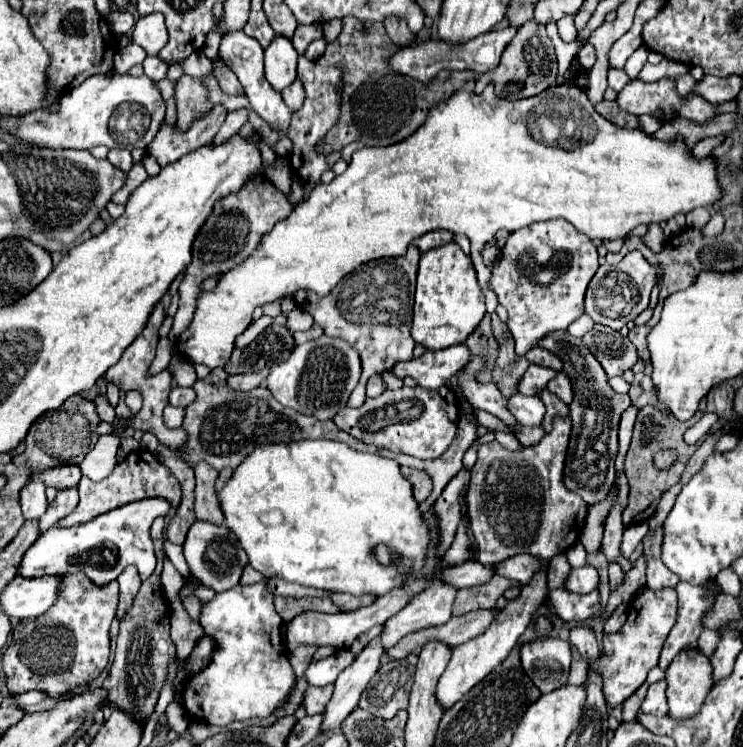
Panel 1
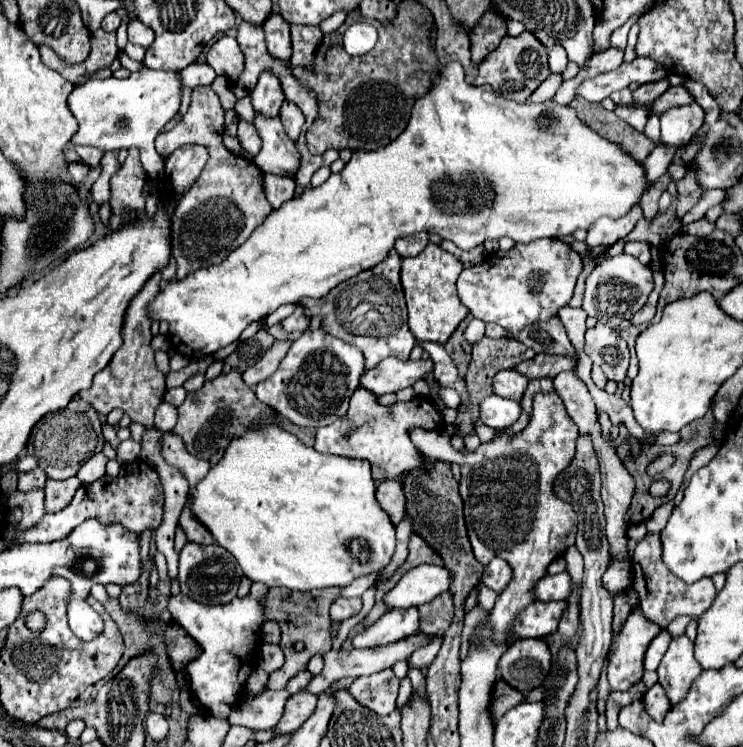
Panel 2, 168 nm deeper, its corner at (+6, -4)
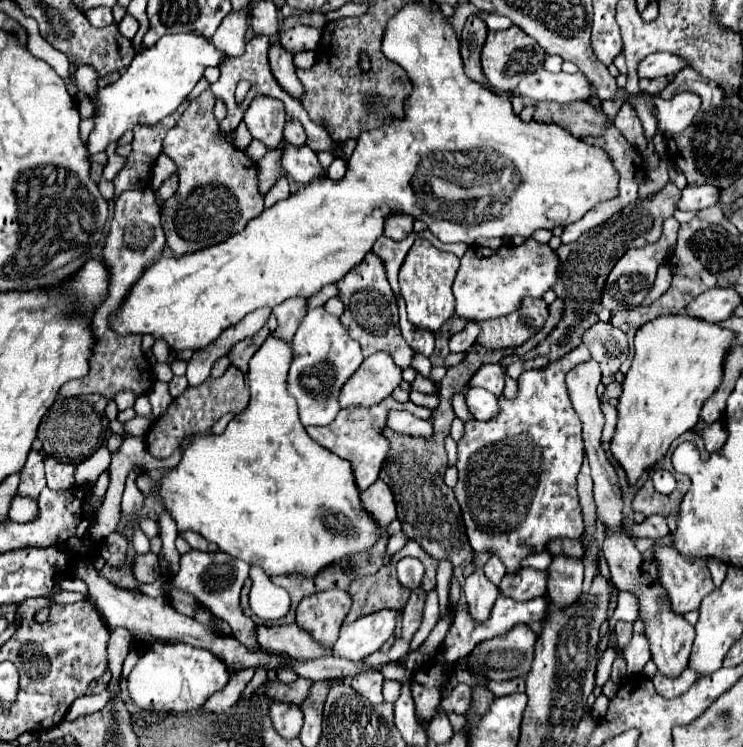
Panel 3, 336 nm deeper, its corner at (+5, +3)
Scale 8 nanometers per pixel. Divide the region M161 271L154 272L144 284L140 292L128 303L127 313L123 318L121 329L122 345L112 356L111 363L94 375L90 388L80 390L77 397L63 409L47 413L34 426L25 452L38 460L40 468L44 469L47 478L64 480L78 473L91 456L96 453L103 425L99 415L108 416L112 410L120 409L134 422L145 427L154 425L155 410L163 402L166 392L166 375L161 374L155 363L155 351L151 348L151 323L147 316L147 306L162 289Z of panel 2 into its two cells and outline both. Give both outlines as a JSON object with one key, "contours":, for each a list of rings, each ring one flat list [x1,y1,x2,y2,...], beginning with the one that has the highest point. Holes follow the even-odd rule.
{"contours":[[[161,271,154,272,140,292,128,303,127,313,123,318,121,329,122,345,112,356,111,363,94,375,90,388,80,390,77,397,85,400,95,408,98,414,108,416,112,410,120,409,134,422,145,427,154,425,155,410,163,402,166,392,166,375,161,374,155,363,155,351,151,348,151,323,147,316,147,306,162,289]],[[73,397,63,409,47,413,34,426,25,452,38,460,40,468,44,469,47,478,64,480,78,473,91,456,96,453,103,425,100,424,98,412,80,397]]]}

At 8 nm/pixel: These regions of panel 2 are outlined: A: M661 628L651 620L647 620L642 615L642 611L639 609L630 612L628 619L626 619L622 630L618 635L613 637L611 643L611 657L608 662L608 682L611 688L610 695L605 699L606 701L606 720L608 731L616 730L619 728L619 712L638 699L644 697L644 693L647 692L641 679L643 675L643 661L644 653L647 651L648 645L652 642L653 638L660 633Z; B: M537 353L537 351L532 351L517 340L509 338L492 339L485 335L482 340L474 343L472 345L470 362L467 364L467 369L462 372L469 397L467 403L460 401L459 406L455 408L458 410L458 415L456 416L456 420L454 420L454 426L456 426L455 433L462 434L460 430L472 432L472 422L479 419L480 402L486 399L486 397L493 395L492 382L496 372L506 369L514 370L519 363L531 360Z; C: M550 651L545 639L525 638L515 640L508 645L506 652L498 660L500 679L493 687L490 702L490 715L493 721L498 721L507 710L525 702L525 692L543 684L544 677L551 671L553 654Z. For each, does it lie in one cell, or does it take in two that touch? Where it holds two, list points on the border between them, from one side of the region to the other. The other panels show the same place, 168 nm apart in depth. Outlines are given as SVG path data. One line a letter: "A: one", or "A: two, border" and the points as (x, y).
A: two, border (640, 682), (638, 681), (624, 690), (612, 691)
B: one
C: two, border (500, 679), (503, 679), (523, 693)

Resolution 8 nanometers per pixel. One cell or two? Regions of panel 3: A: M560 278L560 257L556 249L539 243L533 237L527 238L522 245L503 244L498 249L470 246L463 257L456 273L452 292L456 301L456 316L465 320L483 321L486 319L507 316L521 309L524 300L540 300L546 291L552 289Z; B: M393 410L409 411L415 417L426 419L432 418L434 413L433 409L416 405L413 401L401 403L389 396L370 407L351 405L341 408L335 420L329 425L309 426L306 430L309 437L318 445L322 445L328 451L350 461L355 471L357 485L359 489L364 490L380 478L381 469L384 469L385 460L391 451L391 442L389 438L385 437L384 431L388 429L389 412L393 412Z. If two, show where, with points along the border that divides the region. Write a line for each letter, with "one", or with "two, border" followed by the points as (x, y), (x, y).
A: one
B: one

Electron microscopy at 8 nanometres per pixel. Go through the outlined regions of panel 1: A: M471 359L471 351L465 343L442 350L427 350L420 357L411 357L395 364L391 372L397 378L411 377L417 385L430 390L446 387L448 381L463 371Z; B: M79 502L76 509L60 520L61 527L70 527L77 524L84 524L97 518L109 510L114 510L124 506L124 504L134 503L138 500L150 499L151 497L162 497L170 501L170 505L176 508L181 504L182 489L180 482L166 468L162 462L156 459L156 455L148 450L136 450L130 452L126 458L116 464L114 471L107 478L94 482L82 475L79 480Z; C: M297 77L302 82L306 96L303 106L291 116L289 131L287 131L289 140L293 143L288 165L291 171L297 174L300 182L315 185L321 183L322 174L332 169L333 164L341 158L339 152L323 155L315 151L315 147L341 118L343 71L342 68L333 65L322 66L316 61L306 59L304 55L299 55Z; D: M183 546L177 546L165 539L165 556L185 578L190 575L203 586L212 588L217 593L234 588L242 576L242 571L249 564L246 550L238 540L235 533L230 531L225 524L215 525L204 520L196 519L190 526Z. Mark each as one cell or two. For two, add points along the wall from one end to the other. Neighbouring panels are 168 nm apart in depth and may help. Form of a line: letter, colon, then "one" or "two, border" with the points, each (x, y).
A: one
B: one
C: one
D: two, border (183, 546), (182, 553), (191, 574)

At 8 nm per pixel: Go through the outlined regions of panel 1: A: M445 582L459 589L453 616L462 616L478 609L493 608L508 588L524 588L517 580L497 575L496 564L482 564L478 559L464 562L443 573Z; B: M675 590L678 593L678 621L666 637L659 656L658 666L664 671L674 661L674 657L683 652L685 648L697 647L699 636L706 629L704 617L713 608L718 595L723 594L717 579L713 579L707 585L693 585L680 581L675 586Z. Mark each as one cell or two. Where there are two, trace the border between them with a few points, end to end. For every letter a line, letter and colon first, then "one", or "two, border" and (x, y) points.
A: two, border (497, 575), (494, 575), (484, 583), (464, 586), (459, 589)
B: one

